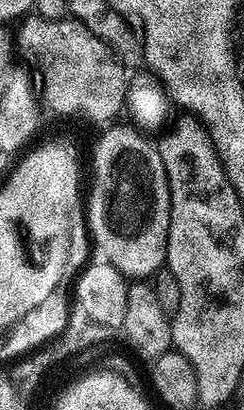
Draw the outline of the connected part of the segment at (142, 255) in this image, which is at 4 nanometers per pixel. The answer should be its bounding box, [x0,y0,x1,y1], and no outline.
[85,126,171,278]

